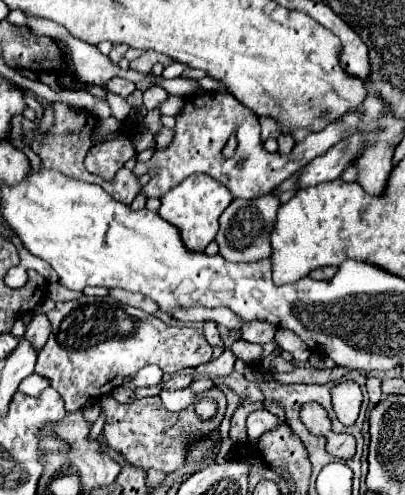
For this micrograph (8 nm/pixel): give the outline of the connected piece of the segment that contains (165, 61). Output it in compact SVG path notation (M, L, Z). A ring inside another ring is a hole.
M147 50L147 52L145 52L145 54L141 54L137 60L133 60L133 62L131 62L131 68L133 68L133 70L137 70L137 72L150 73L153 68L153 64L157 64L157 62L161 62L163 66L169 66L173 60L171 60L169 56L163 56L163 54L157 54L157 52Z

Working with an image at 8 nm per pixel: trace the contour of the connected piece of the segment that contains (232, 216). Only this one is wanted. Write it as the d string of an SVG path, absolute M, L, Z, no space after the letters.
M271 190L265 196L253 198L253 200L233 200L229 208L223 212L219 224L219 236L215 238L219 244L219 254L227 258L229 262L251 262L251 260L261 260L271 256L271 230L277 220L277 210L279 210L279 194Z

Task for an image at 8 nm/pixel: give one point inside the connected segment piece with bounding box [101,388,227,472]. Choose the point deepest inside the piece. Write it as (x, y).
(148, 436)

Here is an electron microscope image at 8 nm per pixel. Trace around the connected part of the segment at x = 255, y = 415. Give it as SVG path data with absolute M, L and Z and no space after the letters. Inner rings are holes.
M257 410L257 412L251 412L249 418L247 418L247 434L249 434L249 440L259 440L259 436L263 432L267 432L267 428L275 428L277 424L277 416L273 416L271 412L267 410Z

